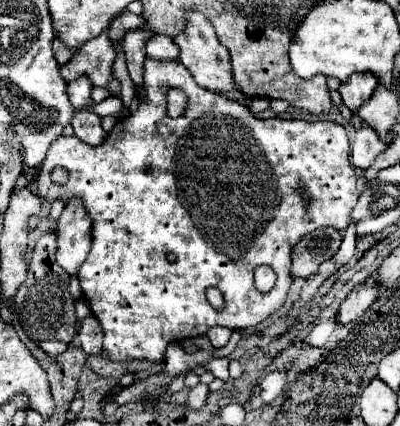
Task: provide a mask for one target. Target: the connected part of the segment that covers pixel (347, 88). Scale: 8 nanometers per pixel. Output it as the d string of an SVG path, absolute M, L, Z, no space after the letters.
M354 75L354 79L350 79L350 83L342 83L338 91L342 95L344 105L354 113L370 99L376 87L378 79L374 79L374 75Z

